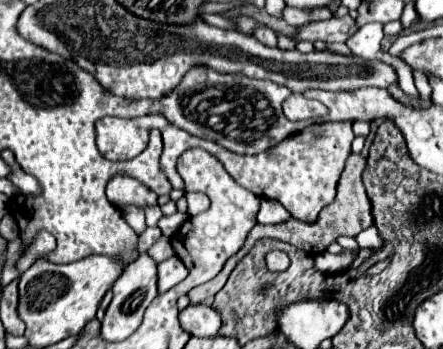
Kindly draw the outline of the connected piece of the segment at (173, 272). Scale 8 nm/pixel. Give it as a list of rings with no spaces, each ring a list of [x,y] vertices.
[[[171,256],[169,260],[159,264],[159,292],[167,292],[185,278],[187,278],[187,268],[177,256]]]

